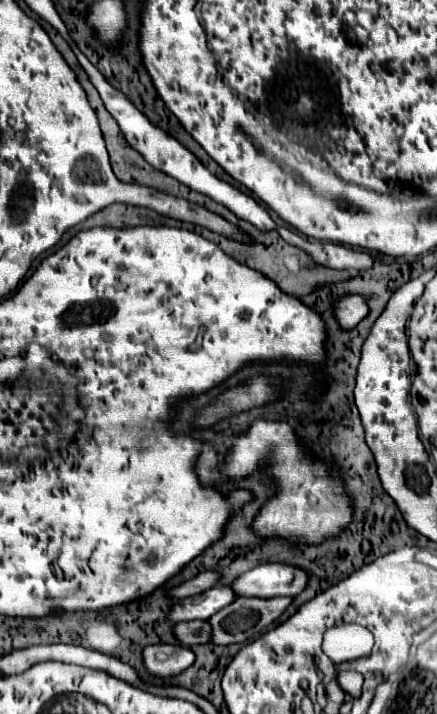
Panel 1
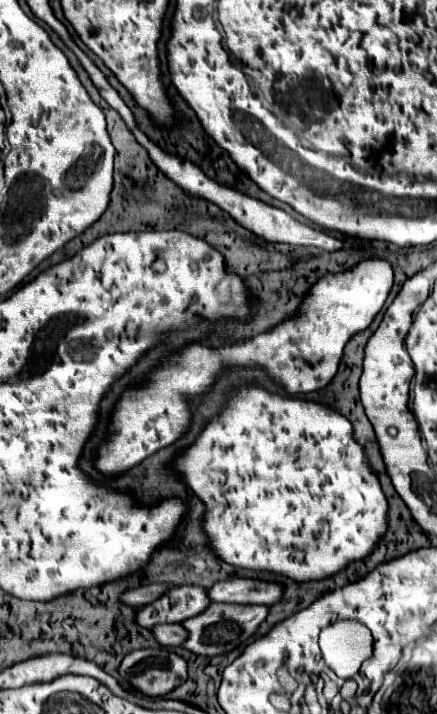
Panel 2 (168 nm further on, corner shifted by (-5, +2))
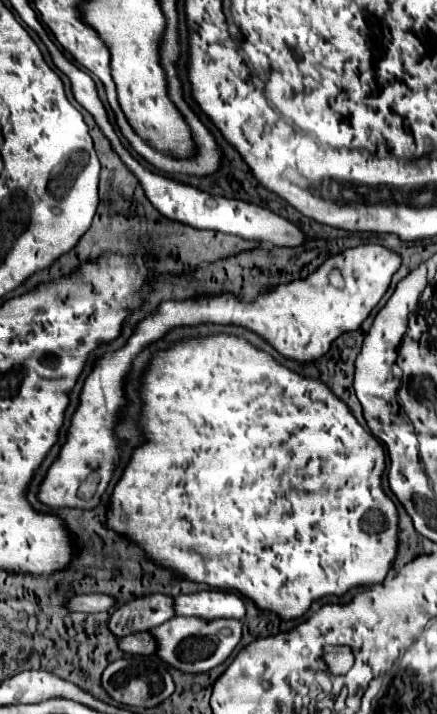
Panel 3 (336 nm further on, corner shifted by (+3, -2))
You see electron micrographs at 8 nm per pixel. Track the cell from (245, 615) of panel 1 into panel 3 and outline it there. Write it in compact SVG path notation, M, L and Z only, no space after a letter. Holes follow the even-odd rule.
M175 616L163 626L151 630L157 638L157 654L175 666L181 672L207 672L229 658L233 648L241 640L243 622L231 618L215 618L211 622L203 622L203 618L183 618Z

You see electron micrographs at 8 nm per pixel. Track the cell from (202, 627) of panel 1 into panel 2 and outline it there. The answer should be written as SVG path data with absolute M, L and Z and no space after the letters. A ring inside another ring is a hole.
M159 624L151 628L155 640L161 646L181 646L181 642L185 642L185 630L181 624Z

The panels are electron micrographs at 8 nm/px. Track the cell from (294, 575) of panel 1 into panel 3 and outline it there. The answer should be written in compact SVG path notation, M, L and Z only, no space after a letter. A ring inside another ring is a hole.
M201 590L175 598L175 612L179 616L199 618L237 618L245 616L245 602L229 590Z

